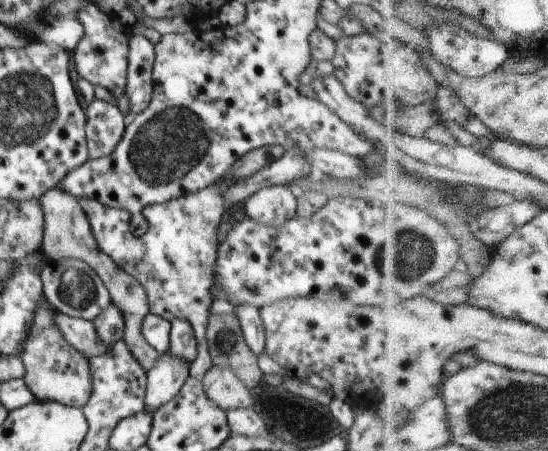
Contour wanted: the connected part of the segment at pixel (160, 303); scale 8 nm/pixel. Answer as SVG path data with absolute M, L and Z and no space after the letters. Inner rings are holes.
M287 149L285 153L256 174L239 181L224 181L208 185L195 193L186 193L180 198L162 205L148 205L142 214L148 222L148 230L142 236L130 233L131 213L103 205L94 199L79 199L86 213L98 248L106 253L124 272L131 273L143 284L147 292L149 312L166 320L187 320L197 340L197 359L189 366L189 376L206 374L213 365L209 352L206 331L215 286L214 271L217 259L218 230L230 208L240 208L249 196L258 189L272 186L289 186L294 180L307 177L311 170L301 149Z

